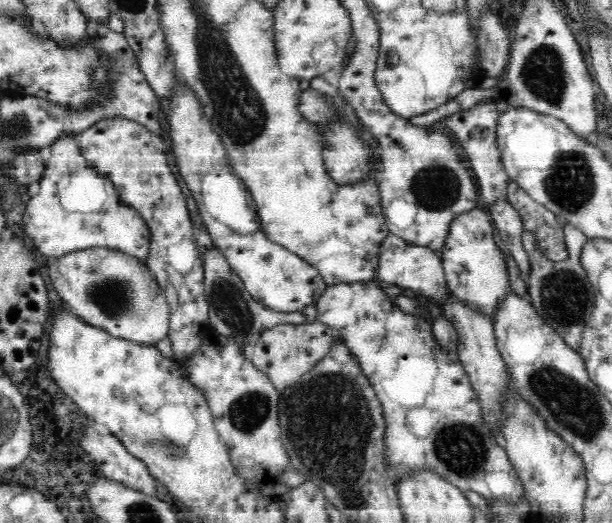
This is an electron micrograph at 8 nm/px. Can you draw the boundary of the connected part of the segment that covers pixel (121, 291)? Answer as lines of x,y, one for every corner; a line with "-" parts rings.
94,248
72,252
72,255
52,261
48,266
48,274
54,290
70,311
89,325
105,330
110,336
151,347
168,336
171,315
165,296
146,266
138,259
108,248

